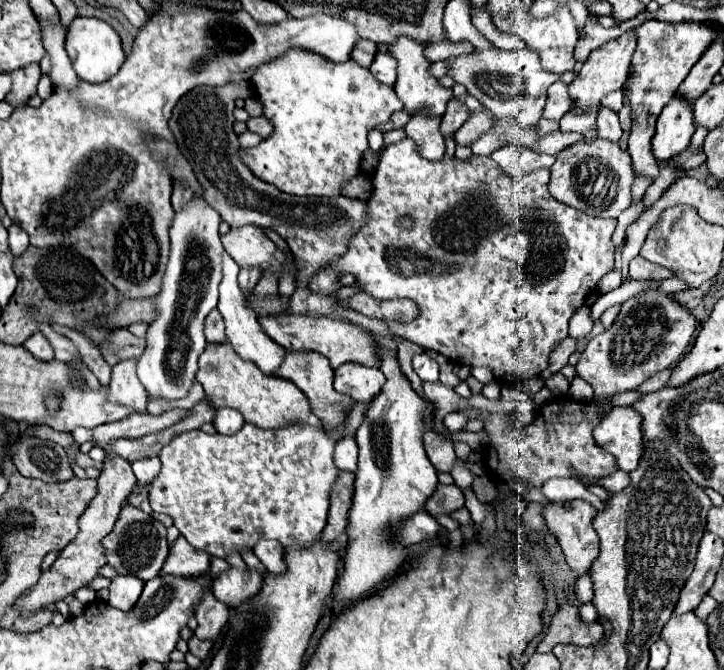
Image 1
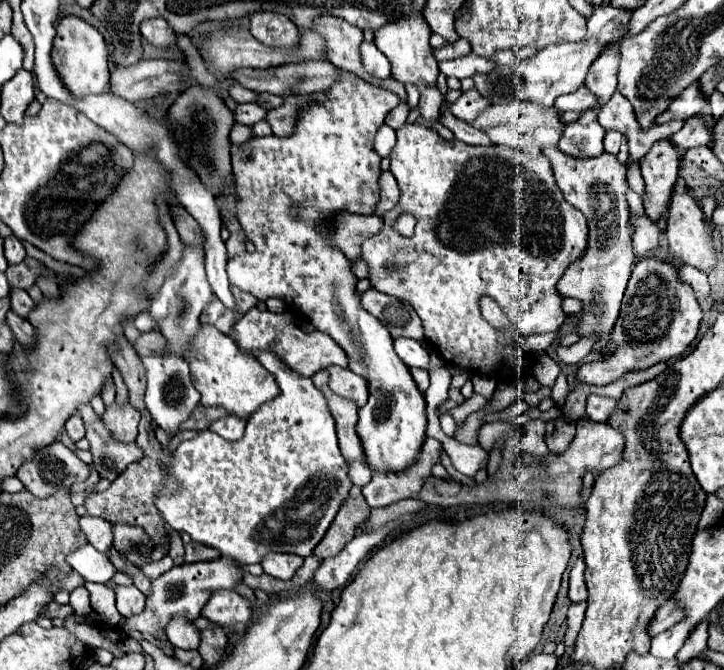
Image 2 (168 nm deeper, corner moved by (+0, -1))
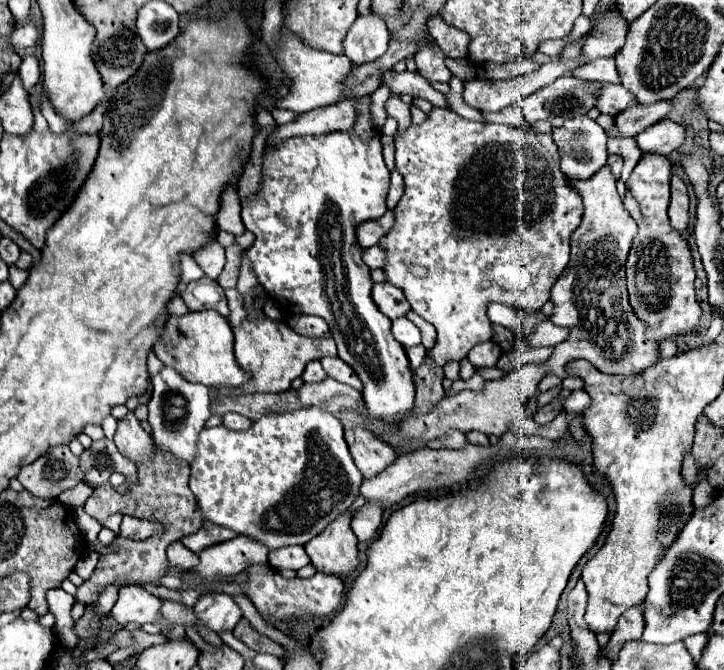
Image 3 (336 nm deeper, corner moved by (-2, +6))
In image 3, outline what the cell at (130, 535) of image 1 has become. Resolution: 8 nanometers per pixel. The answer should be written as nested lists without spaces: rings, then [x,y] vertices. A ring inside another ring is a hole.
[[[123,516],[121,522],[121,534],[123,538],[131,538],[131,540],[145,540],[153,534],[159,532],[159,524],[157,522],[149,522],[149,520],[139,520],[133,516]]]

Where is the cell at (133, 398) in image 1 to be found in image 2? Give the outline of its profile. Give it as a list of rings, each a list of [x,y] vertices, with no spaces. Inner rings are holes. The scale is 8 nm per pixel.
[[[117,403],[105,407],[103,423],[115,435],[117,441],[135,441],[137,425],[139,425],[139,411],[131,403]]]

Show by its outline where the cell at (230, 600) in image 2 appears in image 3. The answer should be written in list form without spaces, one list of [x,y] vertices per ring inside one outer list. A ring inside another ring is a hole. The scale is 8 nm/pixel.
[[[205,594],[197,600],[193,612],[201,628],[217,634],[231,632],[241,620],[241,610],[229,594]]]

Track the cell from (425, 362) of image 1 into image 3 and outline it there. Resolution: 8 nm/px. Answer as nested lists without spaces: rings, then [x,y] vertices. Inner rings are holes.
[[[397,318],[393,320],[393,336],[405,346],[415,346],[415,344],[421,344],[421,334],[419,334],[419,328],[409,320],[409,318]]]

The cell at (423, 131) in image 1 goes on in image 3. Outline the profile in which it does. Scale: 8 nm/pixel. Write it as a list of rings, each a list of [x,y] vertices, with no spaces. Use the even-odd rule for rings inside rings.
[[[435,42],[425,44],[415,54],[415,62],[417,62],[419,74],[423,78],[427,78],[429,82],[449,82],[451,72],[445,66],[445,54],[441,52],[441,48]]]

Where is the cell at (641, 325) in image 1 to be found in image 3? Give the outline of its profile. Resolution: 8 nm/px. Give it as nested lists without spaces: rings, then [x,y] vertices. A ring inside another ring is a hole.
[[[643,154],[635,170],[627,180],[627,192],[623,206],[637,222],[637,234],[633,238],[627,258],[627,290],[629,302],[635,314],[647,322],[647,336],[661,342],[663,338],[691,332],[701,316],[701,308],[695,298],[695,270],[691,248],[687,240],[669,224],[669,180],[671,162],[661,154]]]

